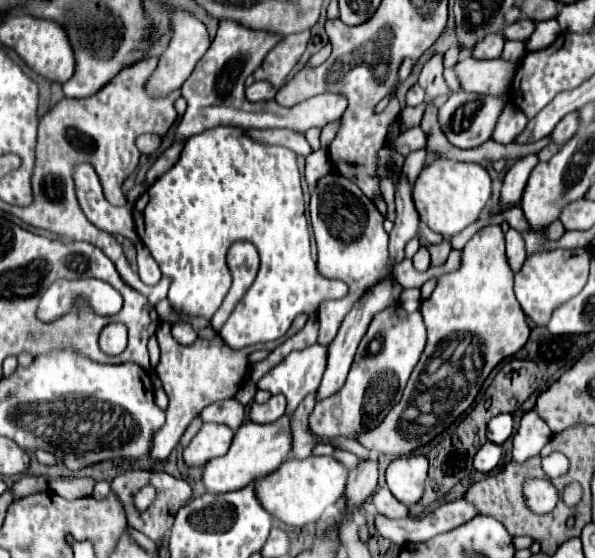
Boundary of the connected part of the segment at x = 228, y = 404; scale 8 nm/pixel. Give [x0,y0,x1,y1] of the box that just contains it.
[200,398,244,430]

